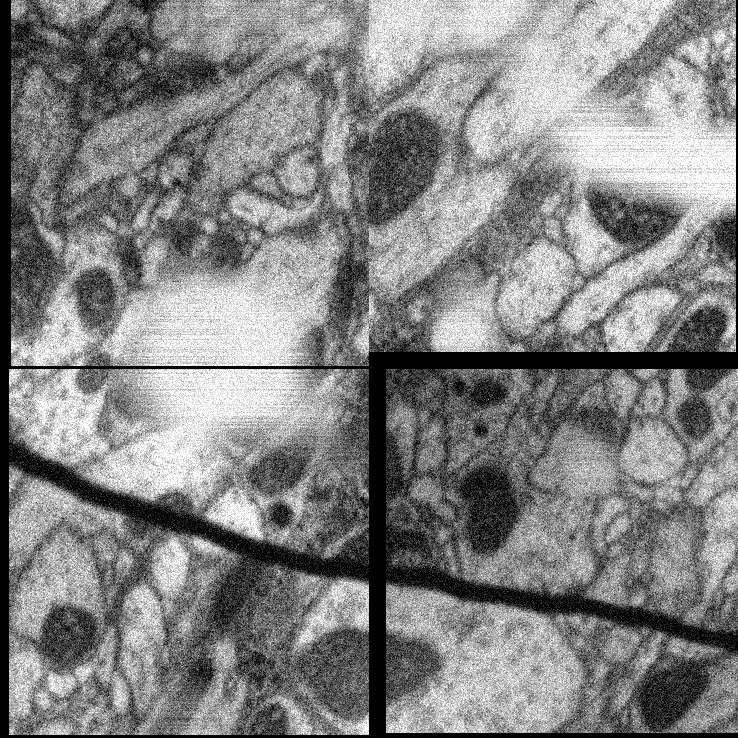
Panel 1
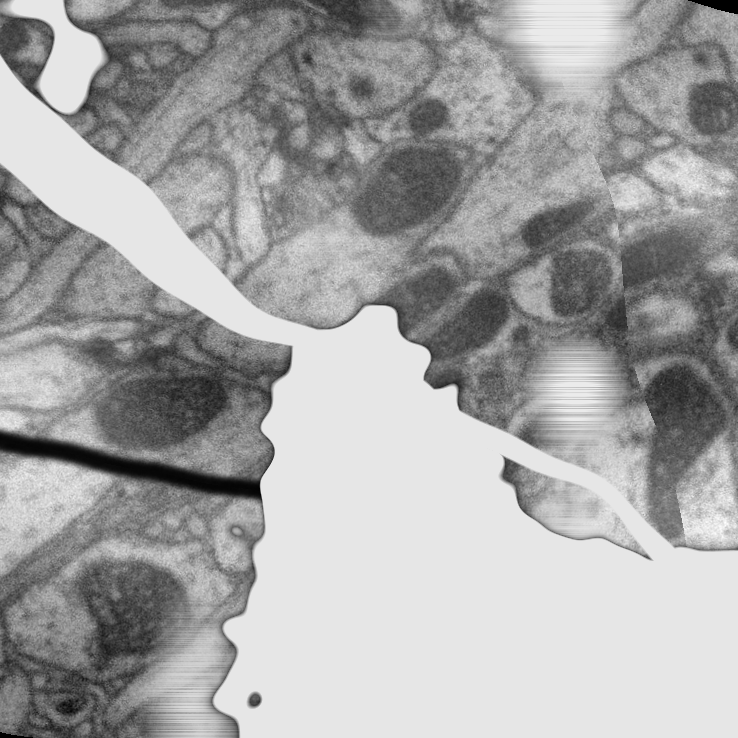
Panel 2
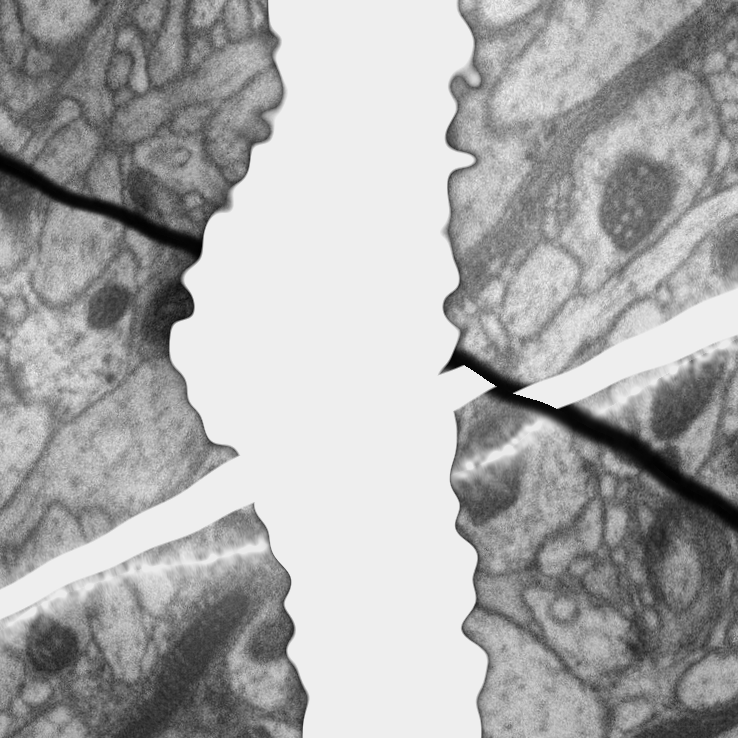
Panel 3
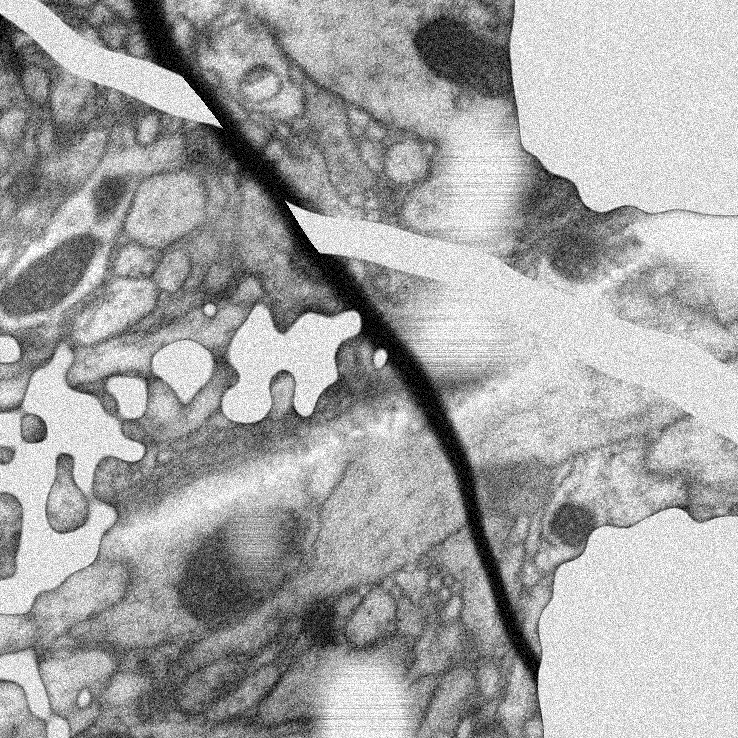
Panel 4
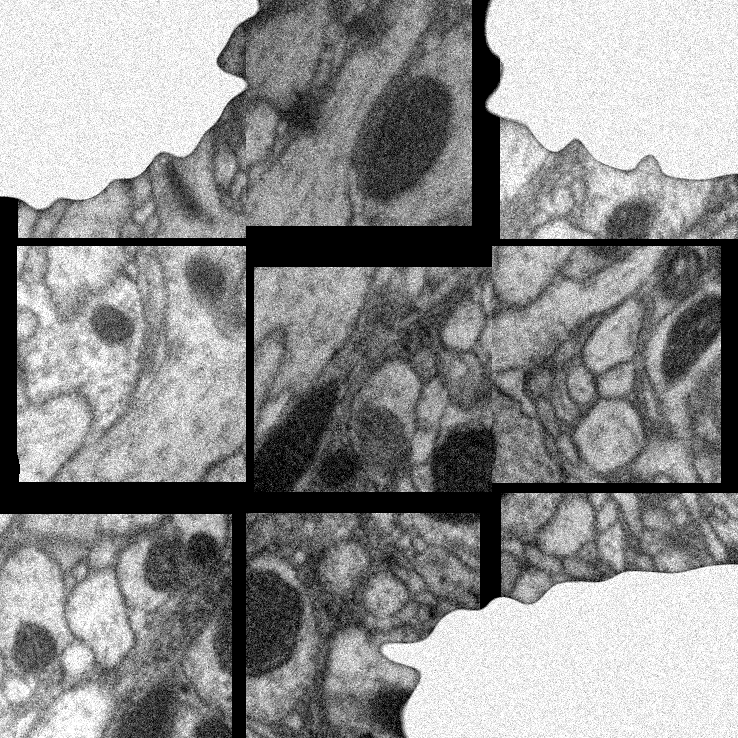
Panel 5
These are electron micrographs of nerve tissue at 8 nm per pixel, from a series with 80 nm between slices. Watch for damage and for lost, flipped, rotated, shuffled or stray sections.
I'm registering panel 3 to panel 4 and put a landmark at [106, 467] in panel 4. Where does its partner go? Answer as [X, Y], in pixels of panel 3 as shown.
[584, 190]

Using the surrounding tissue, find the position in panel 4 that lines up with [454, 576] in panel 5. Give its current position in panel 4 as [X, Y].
[333, 158]

